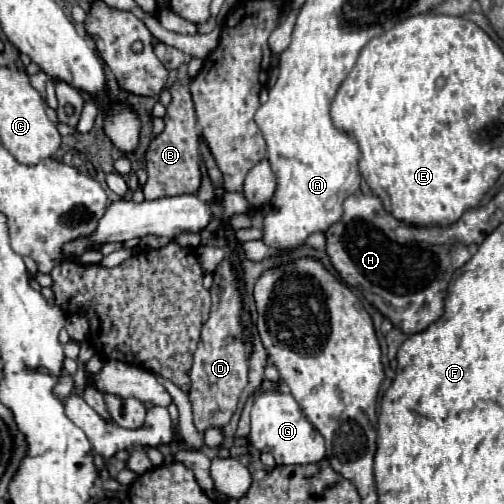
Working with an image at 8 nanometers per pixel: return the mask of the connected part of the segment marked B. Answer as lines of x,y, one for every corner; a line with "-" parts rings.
174,82
172,88
172,102
164,116
164,132
156,136
146,152
146,170
148,182
144,186
144,194
158,194
164,196
180,196
180,194
196,194
202,182
200,172
200,150
198,150
198,132
196,132
196,114
190,90
184,88
180,82

